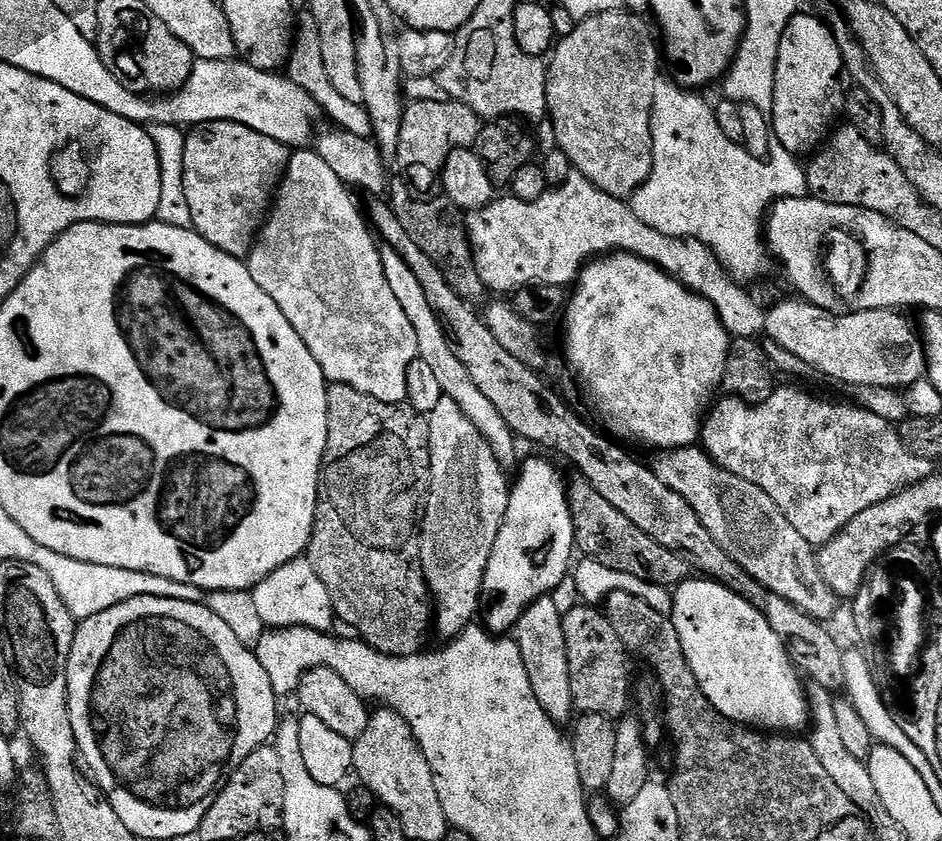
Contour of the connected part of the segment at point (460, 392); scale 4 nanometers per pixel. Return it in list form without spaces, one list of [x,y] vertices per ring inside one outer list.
[[[384,246],[380,249],[382,266],[386,270],[386,282],[390,282],[390,290],[394,290],[394,298],[402,302],[402,310],[406,310],[406,318],[410,318],[410,326],[414,326],[414,334],[418,334],[417,357],[422,362],[426,362],[434,369],[434,374],[438,381],[438,386],[442,386],[445,396],[454,398],[458,406],[462,406],[462,414],[478,426],[478,430],[486,438],[490,450],[494,450],[494,458],[505,466],[511,466],[516,460],[517,437],[512,435],[510,426],[506,426],[502,414],[498,414],[498,409],[474,386],[474,381],[470,378],[470,373],[466,371],[466,366],[458,362],[458,357],[454,355],[454,350],[450,350],[450,342],[446,342],[446,332],[440,324],[440,319],[430,310],[430,302],[426,302],[426,294],[422,291],[422,285],[418,278],[414,278],[414,270],[398,258],[398,254],[393,248]]]

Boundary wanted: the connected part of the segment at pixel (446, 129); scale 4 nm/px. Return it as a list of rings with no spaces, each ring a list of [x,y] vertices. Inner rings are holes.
[[[451,98],[440,100],[416,100],[407,105],[402,118],[394,164],[400,167],[402,177],[413,196],[432,200],[438,195],[446,158],[455,148],[472,148],[482,127],[482,118],[470,106],[459,104]]]

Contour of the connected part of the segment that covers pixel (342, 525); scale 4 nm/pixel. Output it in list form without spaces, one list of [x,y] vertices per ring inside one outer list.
[[[329,383],[326,394],[326,410],[328,411],[328,437],[324,461],[320,467],[320,493],[316,499],[316,521],[312,527],[312,541],[308,544],[306,558],[314,566],[318,578],[326,582],[331,590],[337,613],[348,624],[357,628],[364,643],[387,656],[418,656],[425,651],[424,643],[428,640],[428,628],[434,624],[434,601],[432,591],[422,570],[422,550],[420,549],[420,525],[424,522],[424,508],[428,504],[428,483],[430,482],[430,434],[428,433],[428,417],[423,412],[416,412],[407,403],[387,404],[378,402],[378,398],[370,398],[370,394],[362,394],[354,390],[354,386]]]

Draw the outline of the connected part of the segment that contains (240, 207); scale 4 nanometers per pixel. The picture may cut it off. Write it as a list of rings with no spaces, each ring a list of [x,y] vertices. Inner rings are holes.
[[[215,120],[193,127],[184,142],[184,181],[194,231],[226,254],[237,258],[247,257],[270,215],[274,197],[288,168],[289,155],[289,145],[266,134],[258,134],[258,130],[250,130],[250,126],[242,126],[238,122]]]

